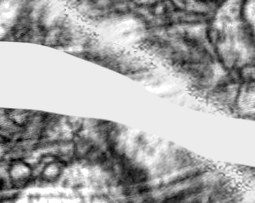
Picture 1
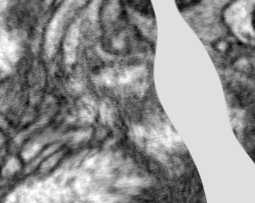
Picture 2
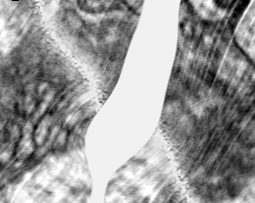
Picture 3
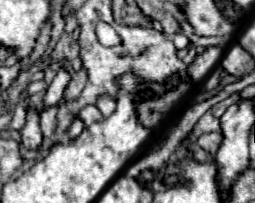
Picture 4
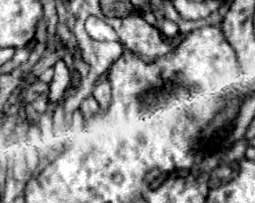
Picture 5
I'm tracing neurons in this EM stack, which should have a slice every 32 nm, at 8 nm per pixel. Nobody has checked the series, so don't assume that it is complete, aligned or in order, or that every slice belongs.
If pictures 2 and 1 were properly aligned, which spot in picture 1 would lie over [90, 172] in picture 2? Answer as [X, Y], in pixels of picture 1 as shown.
[90, 180]

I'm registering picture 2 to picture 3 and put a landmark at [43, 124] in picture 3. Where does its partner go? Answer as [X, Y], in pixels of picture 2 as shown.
[37, 139]

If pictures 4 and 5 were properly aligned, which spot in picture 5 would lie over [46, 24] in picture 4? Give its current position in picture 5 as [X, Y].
[36, 24]

